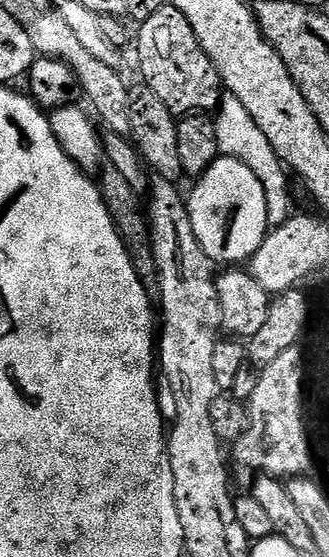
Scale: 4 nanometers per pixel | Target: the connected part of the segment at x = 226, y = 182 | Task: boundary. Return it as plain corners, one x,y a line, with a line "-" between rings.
219,157
201,178
195,179
192,195
187,195
190,220
194,224
194,236
213,263
224,264
247,263
264,243
264,236
270,229
266,192
246,168
236,158

